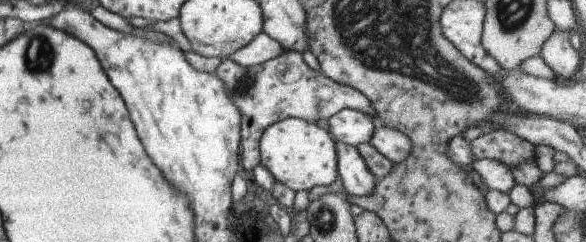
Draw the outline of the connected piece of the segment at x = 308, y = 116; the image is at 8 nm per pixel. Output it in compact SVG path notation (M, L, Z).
M283 51L277 58L272 58L257 65L239 66L231 59L221 59L221 62L215 68L214 75L217 80L221 80L225 84L225 92L229 96L229 100L235 104L235 108L241 114L241 124L239 124L239 143L241 144L241 164L245 170L253 170L260 163L259 156L259 140L261 134L271 124L280 120L297 117L306 121L311 121L322 126L328 117L343 108L353 108L357 112L363 112L371 118L375 117L373 106L367 102L367 99L354 88L337 84L329 80L323 73L311 70L302 59L299 52Z

